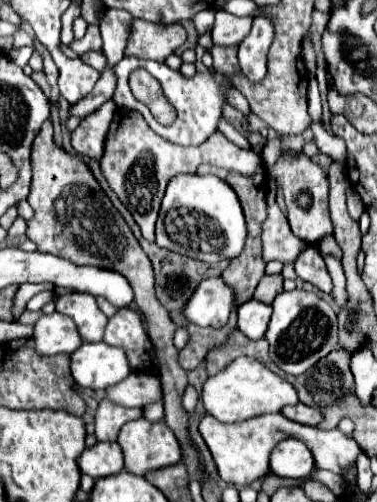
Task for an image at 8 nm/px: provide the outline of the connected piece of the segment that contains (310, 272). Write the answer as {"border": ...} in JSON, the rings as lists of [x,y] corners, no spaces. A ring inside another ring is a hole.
{"border":[[[307,247],[307,249],[301,251],[301,255],[295,261],[295,271],[303,281],[315,285],[323,293],[333,291],[333,283],[321,283],[321,277],[319,277],[319,253],[313,247]]]}

